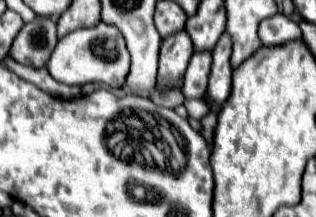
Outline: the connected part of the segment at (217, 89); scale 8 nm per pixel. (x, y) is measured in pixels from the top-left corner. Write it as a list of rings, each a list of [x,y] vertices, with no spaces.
[[[224,32],[212,52],[212,70],[210,70],[210,82],[208,82],[208,96],[214,110],[218,110],[226,102],[232,90],[230,52],[232,52],[230,36],[226,36]]]

